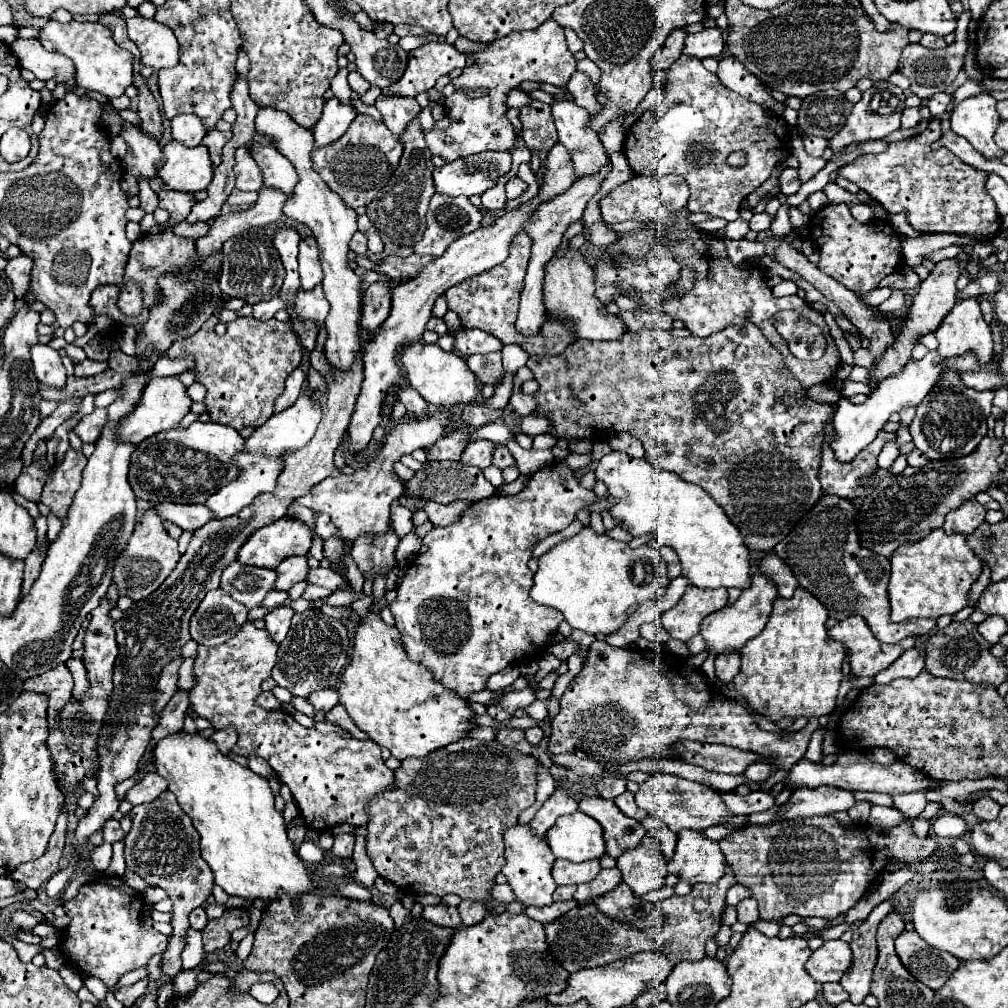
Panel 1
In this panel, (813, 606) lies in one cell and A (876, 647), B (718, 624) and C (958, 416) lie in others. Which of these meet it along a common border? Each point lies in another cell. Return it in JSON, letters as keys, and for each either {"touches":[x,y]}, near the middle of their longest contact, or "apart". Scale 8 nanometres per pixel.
{"A":{"touches":[837,640]},"B":{"touches":[764,626]},"C":"apart"}

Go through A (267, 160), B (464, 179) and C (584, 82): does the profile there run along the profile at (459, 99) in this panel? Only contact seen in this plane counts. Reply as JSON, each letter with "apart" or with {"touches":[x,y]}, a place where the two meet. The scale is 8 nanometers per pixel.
{"A":"apart","B":{"touches":[478,153]},"C":{"touches":[570,78]}}

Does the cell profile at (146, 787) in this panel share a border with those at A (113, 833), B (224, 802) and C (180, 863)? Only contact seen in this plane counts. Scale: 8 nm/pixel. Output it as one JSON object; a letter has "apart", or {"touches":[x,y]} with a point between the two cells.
{"A":"apart","B":{"touches":[162,777]},"C":{"touches":[151,801]}}

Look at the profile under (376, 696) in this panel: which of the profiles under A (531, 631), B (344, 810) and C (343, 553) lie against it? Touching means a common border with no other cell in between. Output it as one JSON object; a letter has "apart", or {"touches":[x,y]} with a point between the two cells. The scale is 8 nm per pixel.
{"A":{"touches":[426,667]},"B":{"touches":[375,742]},"C":"apart"}

